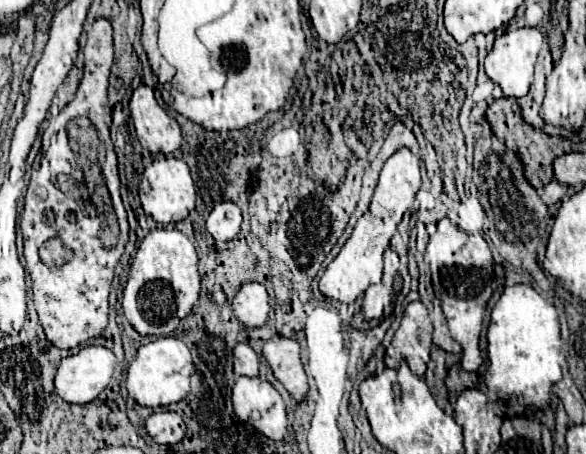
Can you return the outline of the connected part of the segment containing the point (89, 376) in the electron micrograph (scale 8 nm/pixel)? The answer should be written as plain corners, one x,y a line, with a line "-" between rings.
84,347
76,355
70,355
62,359
58,373
56,373
56,393
66,401
66,403
76,403
76,405
86,405
94,401
110,383
112,373
116,367
116,357
110,349
106,347

